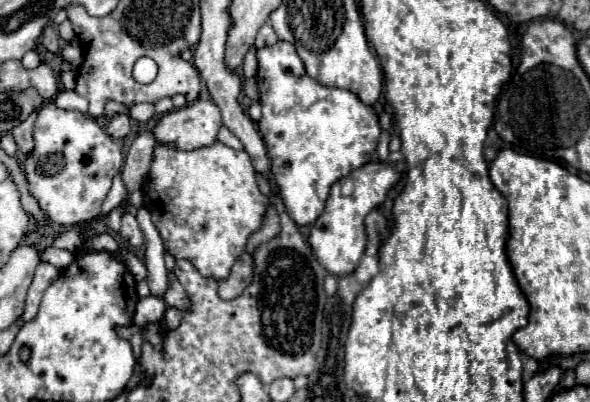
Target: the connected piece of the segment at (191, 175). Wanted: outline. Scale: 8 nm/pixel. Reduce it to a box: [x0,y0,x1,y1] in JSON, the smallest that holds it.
[144,143,270,279]

